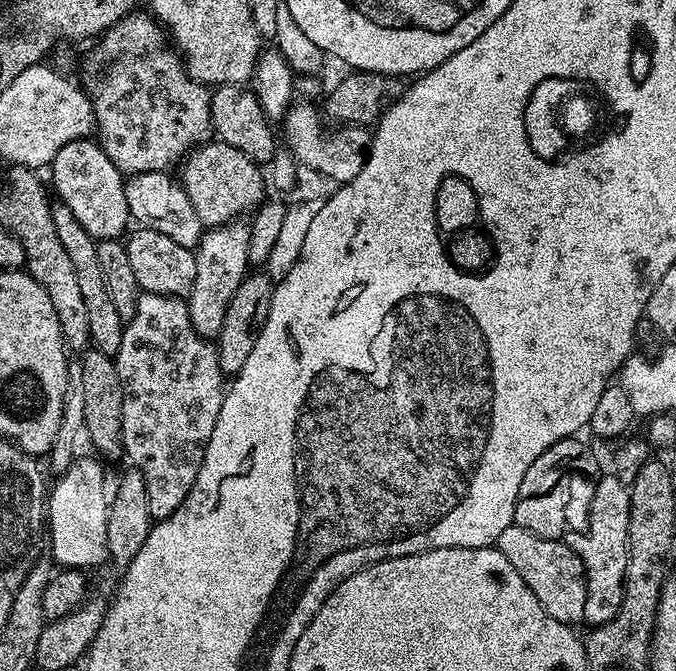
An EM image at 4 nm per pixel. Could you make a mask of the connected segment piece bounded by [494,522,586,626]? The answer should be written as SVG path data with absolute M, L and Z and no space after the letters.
M513 522L509 528L502 530L502 534L498 534L494 546L503 554L506 562L510 562L510 566L522 574L522 582L534 590L534 598L542 602L550 618L558 618L558 622L569 626L579 625L583 621L586 610L584 564L567 542L542 538Z

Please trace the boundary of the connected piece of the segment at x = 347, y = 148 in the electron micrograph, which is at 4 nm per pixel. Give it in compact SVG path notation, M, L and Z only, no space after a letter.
M293 103L282 119L284 132L288 135L287 147L291 149L296 164L333 180L333 185L348 184L358 178L362 166L368 160L369 129L364 126L340 126L335 129L337 132L324 136L325 121L322 116L321 120L314 105Z

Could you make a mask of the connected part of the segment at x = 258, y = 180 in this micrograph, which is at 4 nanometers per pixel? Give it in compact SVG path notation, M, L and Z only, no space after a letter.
M209 142L193 148L183 161L183 168L184 189L205 229L239 221L243 212L255 213L266 199L266 176L263 171L260 173L261 165L229 144Z

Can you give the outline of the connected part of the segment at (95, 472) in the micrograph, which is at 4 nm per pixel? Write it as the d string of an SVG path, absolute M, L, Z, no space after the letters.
M78 456L70 467L63 472L56 484L49 489L46 498L46 526L50 534L50 548L54 556L53 561L61 567L88 569L88 566L106 564L109 559L109 546L106 545L106 518L110 503L106 480L104 478L105 465L97 458Z

